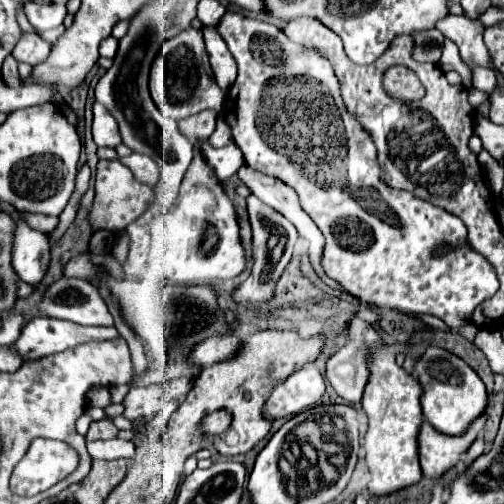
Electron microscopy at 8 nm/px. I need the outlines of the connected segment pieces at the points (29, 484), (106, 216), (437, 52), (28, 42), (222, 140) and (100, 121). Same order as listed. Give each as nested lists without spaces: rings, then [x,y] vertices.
[[[36,438],[31,442],[25,457],[13,469],[11,491],[17,495],[37,495],[37,493],[53,487],[67,475],[71,475],[77,469],[77,465],[79,465],[77,451],[67,447],[65,443],[55,441],[55,439]]]
[[[119,159],[97,163],[95,191],[97,195],[89,215],[89,223],[97,229],[107,229],[113,233],[123,231],[131,221],[135,221],[145,211],[145,207],[149,207],[149,203],[153,203],[153,187],[135,181],[133,173]]]
[[[425,29],[425,31],[413,31],[411,33],[413,39],[413,59],[419,63],[439,63],[441,59],[441,51],[443,51],[443,33],[433,29]]]
[[[23,31],[19,43],[13,49],[13,57],[17,61],[25,61],[29,65],[37,65],[37,63],[45,61],[49,51],[51,51],[51,45],[45,39],[41,39],[37,33],[25,33]]]
[[[221,117],[221,119],[217,121],[217,131],[209,137],[209,143],[211,143],[213,147],[225,147],[229,141],[233,141],[233,139],[231,139],[231,129],[229,129],[227,121]]]
[[[95,100],[93,104],[93,140],[97,147],[117,147],[117,139],[121,139],[117,131],[117,121],[113,115],[101,107]]]

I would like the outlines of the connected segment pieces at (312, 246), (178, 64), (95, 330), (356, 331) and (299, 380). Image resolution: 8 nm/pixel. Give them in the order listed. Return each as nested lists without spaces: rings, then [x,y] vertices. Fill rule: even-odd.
[[[243,165],[239,171],[237,171],[237,175],[239,175],[239,179],[253,191],[253,195],[255,197],[259,197],[265,205],[269,205],[269,207],[273,207],[275,211],[279,211],[283,217],[287,217],[293,225],[295,225],[295,229],[297,229],[297,233],[299,233],[299,237],[303,237],[303,239],[307,239],[309,241],[309,259],[311,259],[311,265],[313,265],[313,269],[315,269],[315,273],[323,279],[323,283],[325,285],[329,285],[331,289],[337,289],[337,291],[341,291],[341,293],[347,293],[343,287],[341,287],[341,283],[337,283],[335,279],[331,279],[331,277],[327,277],[327,273],[325,273],[325,269],[321,267],[321,255],[323,255],[323,247],[325,247],[325,237],[323,237],[323,233],[321,233],[321,229],[313,223],[313,219],[301,209],[301,205],[299,205],[299,197],[297,197],[297,193],[295,193],[295,189],[293,187],[289,187],[289,185],[285,185],[283,181],[279,181],[277,177],[269,177],[269,175],[263,175],[263,173],[259,173],[259,171],[255,171],[255,169],[251,169],[249,165]]]
[[[187,27],[163,43],[161,53],[155,57],[151,69],[151,95],[159,111],[175,121],[181,121],[207,107],[223,105],[225,93],[215,83],[201,29]]]
[[[35,317],[21,329],[21,335],[11,347],[17,355],[23,357],[23,361],[31,361],[89,343],[89,339],[117,337],[119,333],[115,327],[81,327],[77,323],[61,319]]]
[[[353,316],[350,321],[349,341],[345,347],[341,347],[333,357],[327,359],[325,365],[325,377],[329,381],[329,385],[335,389],[335,393],[347,401],[349,405],[359,405],[361,403],[361,395],[369,377],[369,369],[367,369],[367,351],[371,349],[373,343],[381,341],[377,331],[373,325],[367,321],[362,320],[358,316]]]
[[[307,365],[301,371],[291,373],[279,383],[265,403],[265,415],[275,421],[283,417],[295,417],[313,409],[325,393],[325,379],[315,365]]]

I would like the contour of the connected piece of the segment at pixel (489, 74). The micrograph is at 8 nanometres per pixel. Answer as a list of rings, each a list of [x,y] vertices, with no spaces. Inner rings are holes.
[[[474,67],[472,68],[473,87],[491,95],[496,86],[496,77],[492,70]]]

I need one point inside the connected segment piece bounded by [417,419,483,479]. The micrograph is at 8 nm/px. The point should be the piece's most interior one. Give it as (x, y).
(438, 452)

